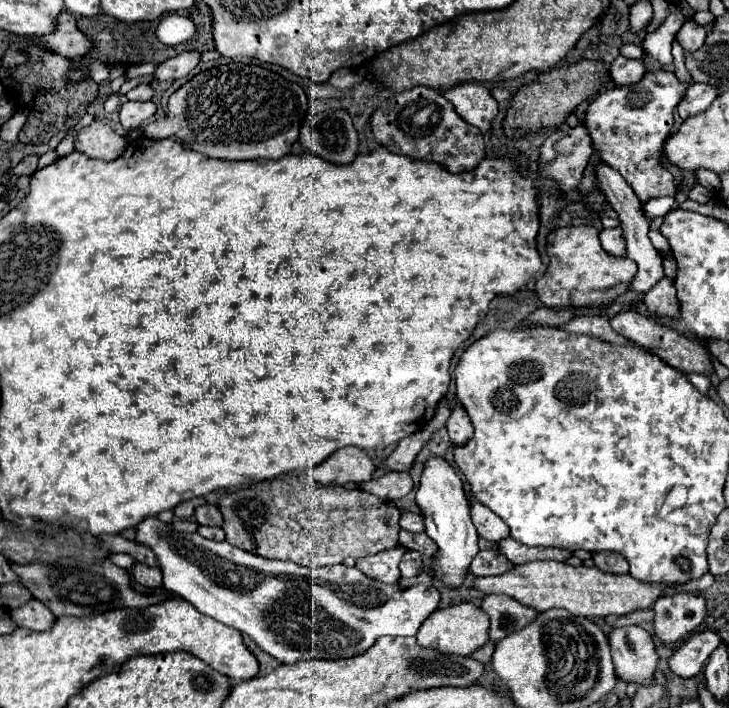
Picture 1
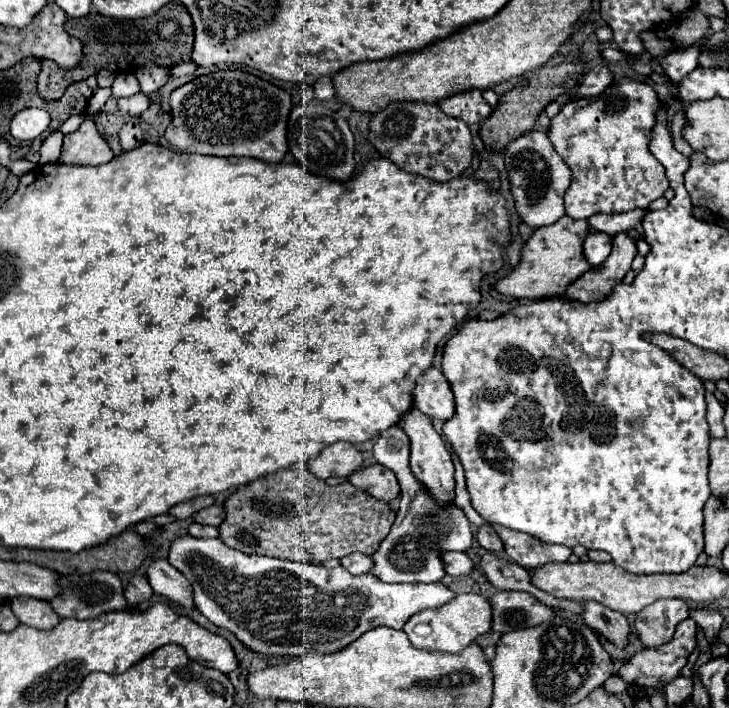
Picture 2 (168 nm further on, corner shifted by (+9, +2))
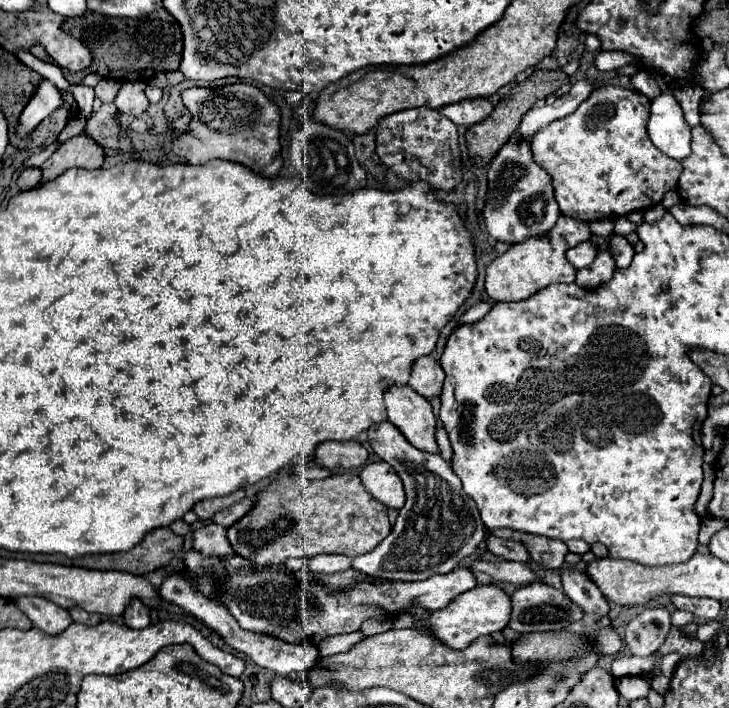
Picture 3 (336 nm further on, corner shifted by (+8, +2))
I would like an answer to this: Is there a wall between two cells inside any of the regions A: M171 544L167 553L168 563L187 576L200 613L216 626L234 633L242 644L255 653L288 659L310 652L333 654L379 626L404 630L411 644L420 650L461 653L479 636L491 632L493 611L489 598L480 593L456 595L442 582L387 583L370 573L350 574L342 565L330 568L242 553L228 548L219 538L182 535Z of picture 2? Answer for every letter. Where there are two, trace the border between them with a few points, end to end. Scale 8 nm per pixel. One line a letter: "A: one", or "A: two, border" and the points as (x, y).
A: two, border (457, 595), (439, 607), (427, 608), (414, 613), (403, 624), (403, 629)

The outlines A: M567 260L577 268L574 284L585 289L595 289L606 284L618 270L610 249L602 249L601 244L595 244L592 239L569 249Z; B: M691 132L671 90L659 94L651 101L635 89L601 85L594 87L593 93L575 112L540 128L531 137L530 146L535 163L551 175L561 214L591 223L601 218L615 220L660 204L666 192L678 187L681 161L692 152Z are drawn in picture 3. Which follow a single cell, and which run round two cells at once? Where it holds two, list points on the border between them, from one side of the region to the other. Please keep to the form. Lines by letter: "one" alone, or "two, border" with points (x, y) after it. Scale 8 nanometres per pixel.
A: two, border (601, 248), (589, 265), (580, 267), (577, 270)
B: two, border (652, 101), (649, 105), (649, 117), (646, 124), (648, 138), (664, 154), (680, 161)

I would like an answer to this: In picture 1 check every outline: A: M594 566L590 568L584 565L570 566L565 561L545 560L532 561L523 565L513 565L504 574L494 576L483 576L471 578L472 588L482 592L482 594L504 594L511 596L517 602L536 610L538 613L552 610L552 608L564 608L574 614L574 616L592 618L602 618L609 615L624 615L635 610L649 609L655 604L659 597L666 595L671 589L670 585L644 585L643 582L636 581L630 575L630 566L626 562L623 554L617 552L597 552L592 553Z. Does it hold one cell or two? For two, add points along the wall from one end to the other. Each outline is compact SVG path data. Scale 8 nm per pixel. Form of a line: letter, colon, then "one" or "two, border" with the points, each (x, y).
A: two, border (594, 566), (608, 573), (629, 574)

